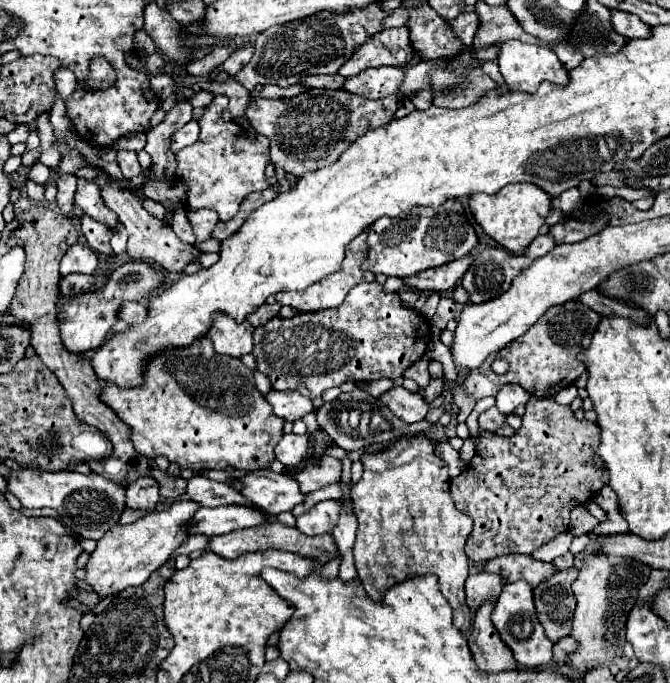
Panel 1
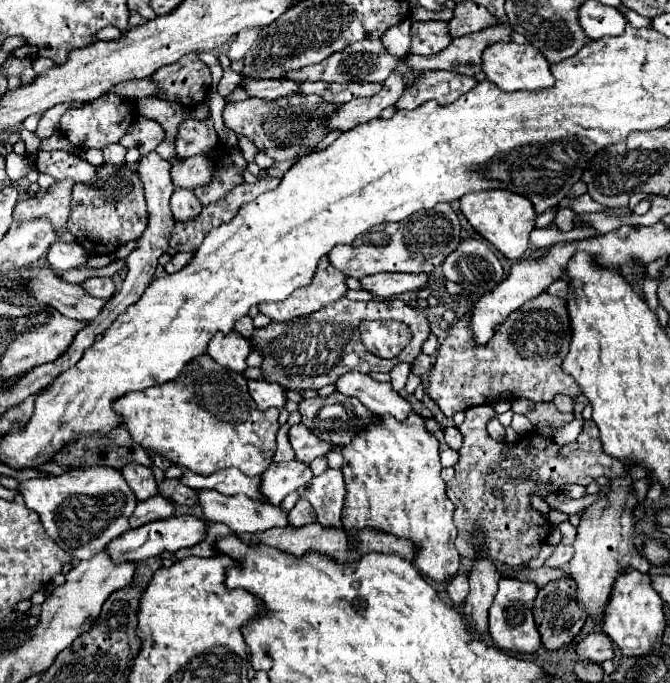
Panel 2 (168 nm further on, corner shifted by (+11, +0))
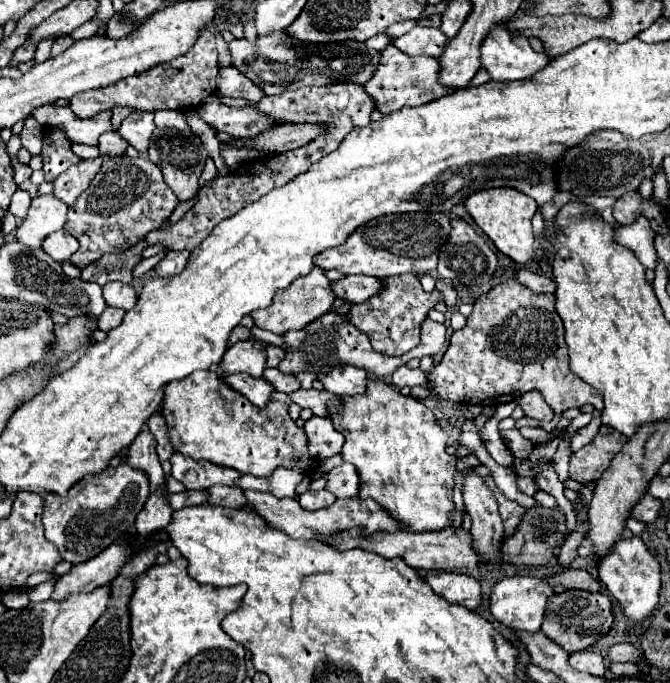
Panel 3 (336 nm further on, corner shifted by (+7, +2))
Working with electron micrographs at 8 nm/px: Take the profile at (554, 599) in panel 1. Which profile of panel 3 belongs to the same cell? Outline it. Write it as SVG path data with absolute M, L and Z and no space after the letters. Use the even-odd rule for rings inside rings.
M566 590L560 594L552 594L548 598L544 610L544 624L542 632L562 646L566 652L580 652L592 646L600 636L604 636L612 626L612 612L610 612L610 598L602 592L584 592L584 590Z

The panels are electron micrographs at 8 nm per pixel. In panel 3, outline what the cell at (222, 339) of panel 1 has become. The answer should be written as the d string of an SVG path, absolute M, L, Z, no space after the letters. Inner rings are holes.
M244 340L232 344L220 362L220 370L228 374L246 372L256 378L262 376L264 368L266 368L266 348L258 340Z

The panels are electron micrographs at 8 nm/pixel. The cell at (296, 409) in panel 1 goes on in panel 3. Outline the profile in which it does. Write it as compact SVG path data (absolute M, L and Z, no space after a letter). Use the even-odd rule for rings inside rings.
M224 374L222 378L228 386L232 386L240 394L244 394L260 410L264 410L266 404L272 400L274 386L264 378L254 378L250 374Z

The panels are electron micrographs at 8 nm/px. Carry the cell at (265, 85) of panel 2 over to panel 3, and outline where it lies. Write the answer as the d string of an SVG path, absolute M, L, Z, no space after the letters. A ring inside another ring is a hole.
M228 66L222 68L218 78L218 96L232 96L232 98L246 98L250 104L258 104L260 98L264 98L264 90L260 90L260 86L256 86L248 76L244 76L238 68Z

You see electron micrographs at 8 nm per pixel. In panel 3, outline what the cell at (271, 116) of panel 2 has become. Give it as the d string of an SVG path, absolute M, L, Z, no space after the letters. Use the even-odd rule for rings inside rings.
M216 96L208 98L208 102L204 102L204 106L198 108L198 114L206 124L214 126L216 130L238 138L256 138L264 132L270 132L274 126L280 126L274 118L260 114L260 110L256 110L254 104L232 108L220 104Z

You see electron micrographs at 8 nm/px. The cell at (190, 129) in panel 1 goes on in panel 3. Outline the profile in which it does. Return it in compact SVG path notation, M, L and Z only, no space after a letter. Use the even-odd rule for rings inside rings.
M136 112L120 124L118 132L140 154L146 154L150 148L154 128L156 126L154 126L154 114L152 112Z

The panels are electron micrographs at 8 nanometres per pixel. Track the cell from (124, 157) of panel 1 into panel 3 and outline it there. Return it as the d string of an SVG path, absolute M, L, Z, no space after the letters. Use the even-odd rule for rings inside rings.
M108 132L108 134L102 134L100 136L100 144L98 144L102 156L106 158L116 158L116 156L122 156L128 148L128 142L124 142L124 138L120 138L118 132Z

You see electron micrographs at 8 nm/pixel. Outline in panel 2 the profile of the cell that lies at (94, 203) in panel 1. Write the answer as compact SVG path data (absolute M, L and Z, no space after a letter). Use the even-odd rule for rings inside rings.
M102 164L96 168L96 184L76 184L72 192L72 214L66 224L58 234L70 232L74 240L90 254L112 254L118 250L118 246L138 240L144 234L144 228L148 226L148 208L144 200L144 186L140 184L140 178L136 176L136 168L130 168L122 164L120 168L112 168L110 164Z

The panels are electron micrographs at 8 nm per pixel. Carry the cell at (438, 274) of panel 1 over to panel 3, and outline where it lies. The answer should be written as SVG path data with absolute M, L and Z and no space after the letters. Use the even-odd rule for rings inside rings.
M346 276L338 282L334 282L334 290L338 298L344 298L352 304L360 304L376 294L380 294L380 290L384 290L386 282L382 278L374 278L374 276Z

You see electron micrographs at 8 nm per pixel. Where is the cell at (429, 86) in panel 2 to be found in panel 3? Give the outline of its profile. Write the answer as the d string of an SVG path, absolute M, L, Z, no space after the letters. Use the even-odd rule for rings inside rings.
M388 46L386 50L382 50L382 54L384 58L380 60L376 74L372 76L372 82L364 86L364 90L368 90L372 98L376 98L376 108L382 114L390 114L402 106L422 106L454 92L452 88L440 84L440 62L436 58L408 56L396 46Z

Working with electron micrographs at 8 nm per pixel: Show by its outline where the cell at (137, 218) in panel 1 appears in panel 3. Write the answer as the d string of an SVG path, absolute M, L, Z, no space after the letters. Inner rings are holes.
M48 130L44 136L44 148L42 148L42 158L44 158L44 174L48 182L54 182L58 174L68 170L70 166L78 164L80 158L70 150L70 142L62 130Z

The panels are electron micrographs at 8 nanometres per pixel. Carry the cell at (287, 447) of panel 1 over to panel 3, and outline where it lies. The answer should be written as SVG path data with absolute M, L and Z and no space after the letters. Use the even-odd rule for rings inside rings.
M312 416L304 424L304 432L308 438L308 454L318 462L338 454L344 444L344 436L332 426L330 418Z

